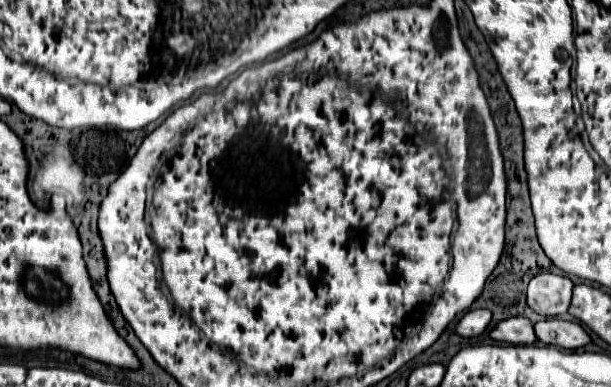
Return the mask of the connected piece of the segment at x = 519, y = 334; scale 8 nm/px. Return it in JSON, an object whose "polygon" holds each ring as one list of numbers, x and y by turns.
{"polygon":[[508,318,508,320,498,322,490,330,490,338,496,342,508,342,508,344,534,344,536,342,536,334,528,318]]}

